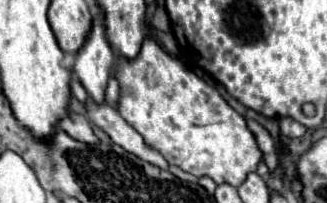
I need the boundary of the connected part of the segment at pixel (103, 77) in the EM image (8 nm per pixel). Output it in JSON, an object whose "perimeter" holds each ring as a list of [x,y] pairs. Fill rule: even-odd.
{"perimeter":[[[98,16],[92,24],[92,32],[86,44],[78,50],[76,64],[74,64],[74,72],[78,80],[86,88],[90,100],[96,102],[98,106],[104,104],[104,92],[106,92],[114,58],[116,58],[114,50],[106,40],[106,32]]]}

